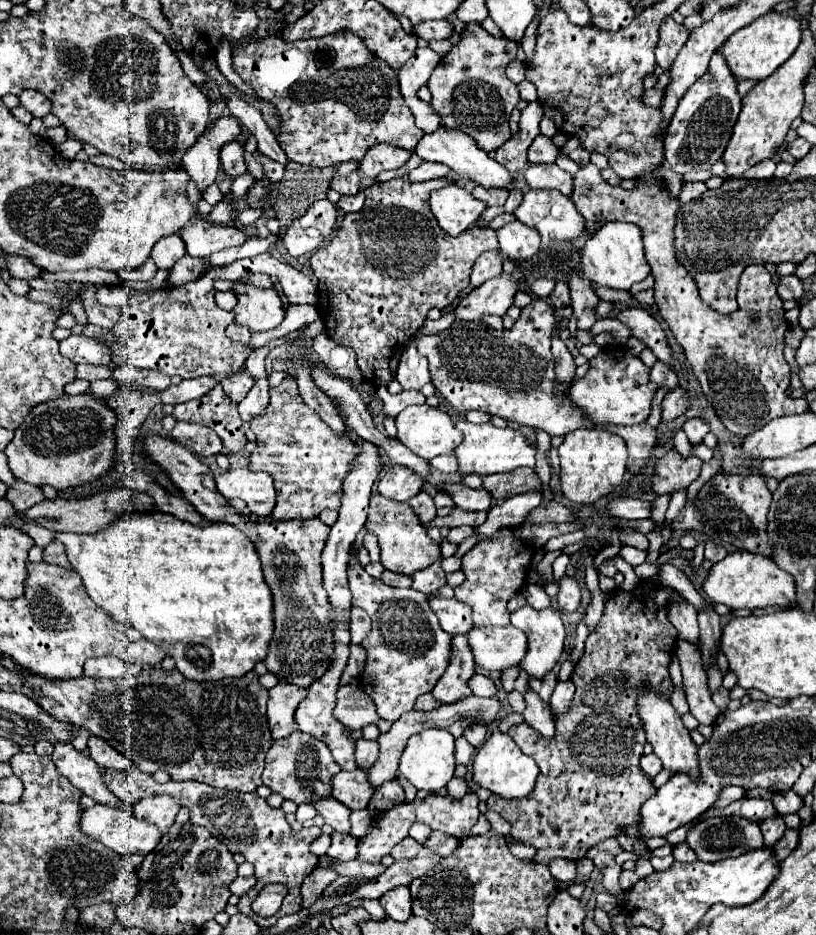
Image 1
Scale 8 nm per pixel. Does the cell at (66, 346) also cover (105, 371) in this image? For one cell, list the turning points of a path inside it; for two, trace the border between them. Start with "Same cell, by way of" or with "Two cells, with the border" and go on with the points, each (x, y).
Two cells, with the border (76, 365), (78, 363), (108, 365)

